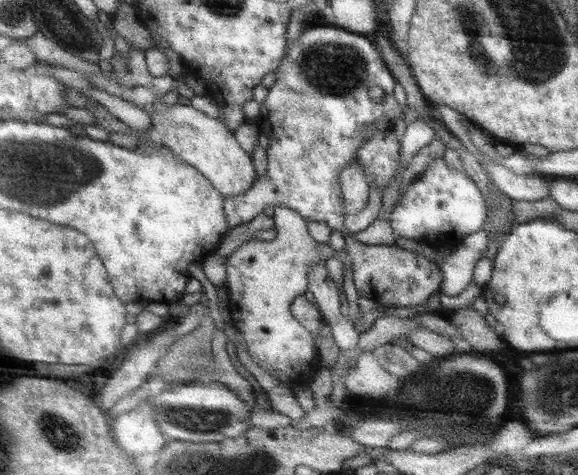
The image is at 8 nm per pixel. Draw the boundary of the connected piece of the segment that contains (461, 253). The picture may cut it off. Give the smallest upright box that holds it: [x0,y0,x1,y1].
[433,230,489,296]

